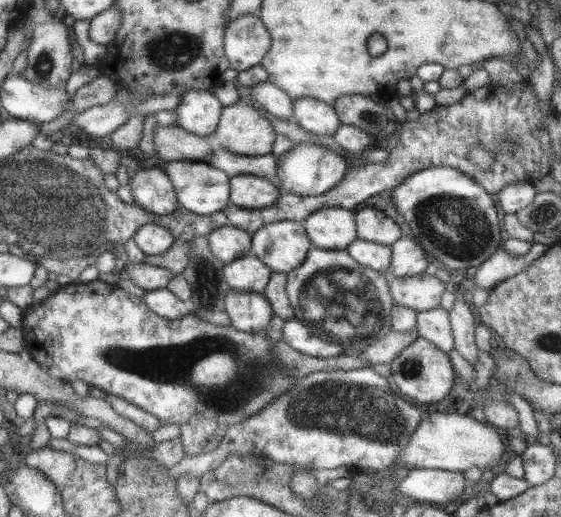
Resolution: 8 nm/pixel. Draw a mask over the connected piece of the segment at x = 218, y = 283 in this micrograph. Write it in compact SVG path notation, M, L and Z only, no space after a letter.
M199 235L186 242L189 243L188 263L186 263L186 267L181 275L190 285L191 314L212 325L219 325L220 327L230 326L230 318L224 309L225 295L230 290L223 277L225 263L212 255L206 236Z

